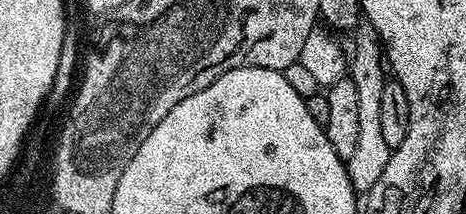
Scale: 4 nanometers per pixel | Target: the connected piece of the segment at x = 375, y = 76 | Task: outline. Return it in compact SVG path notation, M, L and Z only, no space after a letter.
M362 19L352 32L354 38L354 57L352 53L352 80L356 83L358 93L358 113L360 114L360 136L356 142L356 152L351 157L345 158L346 170L350 176L350 182L355 194L365 195L370 192L372 187L376 187L376 179L384 175L386 164L390 158L391 149L388 143L384 143L384 135L380 128L380 98L384 92L384 83L388 79L388 69L384 64L384 46L378 39L376 27L372 27L369 21Z

